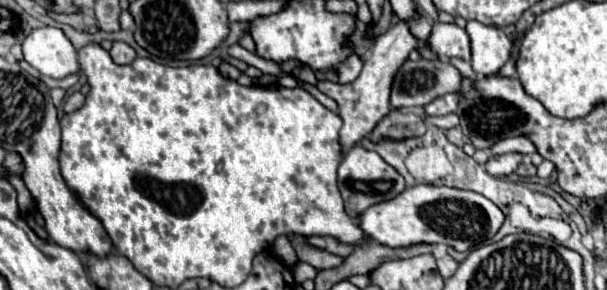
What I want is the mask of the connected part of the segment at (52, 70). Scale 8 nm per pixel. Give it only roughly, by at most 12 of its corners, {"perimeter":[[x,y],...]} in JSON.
{"perimeter":[[59,28],[33,30],[27,64],[51,78],[79,70],[77,52]]}

